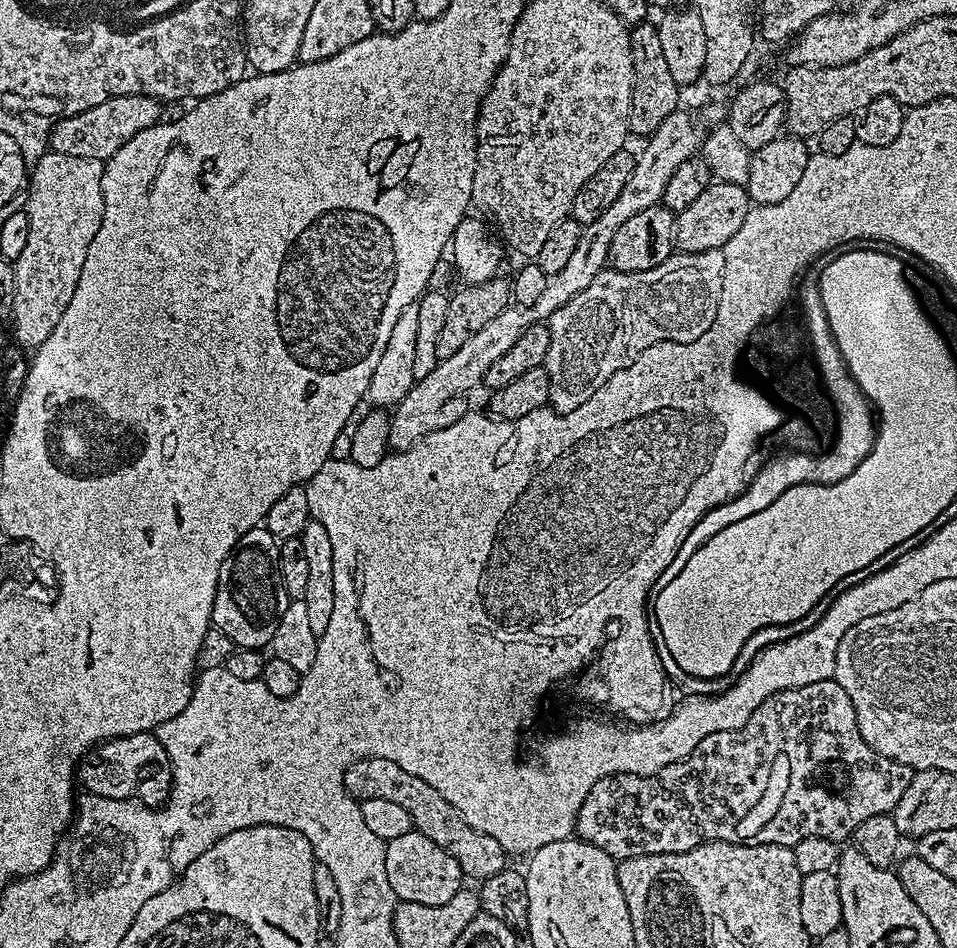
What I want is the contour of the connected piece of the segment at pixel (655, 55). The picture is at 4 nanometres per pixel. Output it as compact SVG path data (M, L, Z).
M655 23L637 24L631 29L632 57L634 58L634 74L636 85L632 91L632 113L628 119L628 131L633 137L647 138L666 122L666 118L677 111L680 100L681 85L674 82L670 74L670 66L666 66L666 54L662 54L660 30Z

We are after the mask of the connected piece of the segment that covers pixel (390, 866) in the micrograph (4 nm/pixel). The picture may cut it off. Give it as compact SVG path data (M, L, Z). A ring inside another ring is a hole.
M418 830L385 843L384 865L390 890L394 890L397 901L414 902L418 906L442 906L442 902L450 902L450 898L460 892L466 880L458 862L454 862L454 858L450 858L450 854L446 854L438 842L430 842L430 838Z

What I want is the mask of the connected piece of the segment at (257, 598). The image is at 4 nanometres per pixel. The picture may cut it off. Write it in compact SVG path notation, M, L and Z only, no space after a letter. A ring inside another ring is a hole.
M261 526L242 534L230 550L218 574L218 586L212 611L212 627L222 630L236 648L264 650L271 645L274 630L282 622L288 595L282 586L278 558L280 545L276 537Z

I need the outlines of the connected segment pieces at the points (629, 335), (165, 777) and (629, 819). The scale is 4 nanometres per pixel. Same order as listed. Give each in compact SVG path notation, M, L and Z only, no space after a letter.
M715 248L714 250L702 250L701 252L677 251L670 258L666 258L666 262L654 266L654 270L642 270L641 272L605 270L600 272L598 278L594 278L594 282L590 282L590 286L586 286L586 290L582 290L580 294L574 294L574 298L570 298L570 302L566 302L566 306L554 310L554 314L546 321L548 333L550 334L550 350L546 350L546 358L542 366L550 378L548 404L552 411L566 413L578 406L582 406L582 402L589 400L606 381L614 378L614 374L618 374L621 370L627 368L632 361L637 360L650 346L654 346L658 342L682 342L685 344L686 342L694 342L702 334L706 334L706 330L713 325L714 318L718 314L718 304L722 294L722 278L725 270L726 258L723 251Z
M155 731L139 732L129 736L120 736L116 740L106 740L97 744L84 755L78 765L78 780L85 793L102 798L133 799L137 804L160 806L167 801L172 791L172 763Z
M836 679L823 680L822 682L814 682L810 686L798 686L790 690L782 690L775 692L773 696L769 696L767 700L762 702L762 706L758 706L758 710L754 710L752 717L737 732L715 732L706 738L702 738L702 742L698 742L698 746L688 755L687 760L679 760L670 766L666 766L662 770L658 770L653 776L627 776L624 772L619 772L617 776L607 776L598 782L594 782L594 786L590 790L590 794L586 794L586 798L582 802L582 806L578 810L578 818L574 829L575 835L581 840L585 840L588 844L598 846L598 850L606 850L606 854L610 854L612 859L619 862L626 858L634 858L635 856L649 856L650 854L662 854L663 852L689 852L694 850L699 844L709 840L721 840L722 842L730 842L731 844L787 844L789 846L802 842L802 838L830 838L837 842L844 842L851 837L854 830L858 830L858 826L862 826L862 822L866 822L866 818L874 818L875 816L887 816L893 808L898 806L898 798L902 798L902 794L906 794L906 786L910 786L913 769L907 768L902 762L894 762L888 760L885 756L878 755L877 752L868 745L862 738L862 734L858 730L858 718L854 714L854 702L850 702L850 694L846 694L846 690L842 690L842 686L838 686Z

